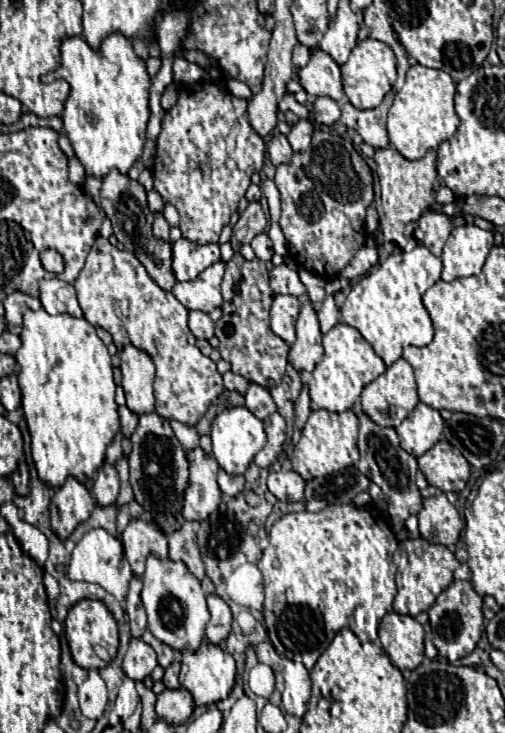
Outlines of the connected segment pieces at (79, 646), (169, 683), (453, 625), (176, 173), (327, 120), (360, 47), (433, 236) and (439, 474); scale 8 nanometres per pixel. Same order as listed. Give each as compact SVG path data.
M82 599L76 605L72 605L72 609L68 611L64 629L66 629L66 639L68 639L68 645L70 645L72 659L80 667L84 667L84 669L92 669L92 667L102 669L102 667L106 667L106 661L96 655L96 651L94 651L96 647L104 647L110 653L110 657L116 655L118 625L116 625L116 619L110 613L110 609L104 603L98 603L98 599Z
M176 659L176 661L172 661L172 665L170 667L166 667L166 671L164 671L164 685L168 687L168 689L178 689L180 687L180 681L178 681L178 673L180 673L180 661Z
M454 581L446 591L442 591L428 611L432 627L432 643L442 657L450 663L470 655L482 637L482 597L472 589L468 581Z
M202 81L178 91L176 105L166 113L162 121L162 131L156 139L156 159L152 167L154 189L162 195L164 201L172 203L180 213L180 231L182 237L194 243L218 243L222 227L230 221L230 215L238 209L238 201L244 197L250 175L262 169L264 165L264 141L250 127L246 103L234 107L234 95L224 93L216 83Z
M318 97L314 101L314 121L322 125L332 125L340 119L340 107L330 97Z
M364 39L352 51L348 63L342 67L342 85L348 101L358 109L374 109L382 103L384 95L392 89L392 83L397 79L396 57L390 47L376 39Z
M428 211L422 215L420 223L426 223L426 231L424 231L424 245L430 249L432 255L436 257L442 257L442 247L452 231L452 221L450 217L442 215L442 213L434 213L434 211Z
M438 441L430 451L418 457L418 465L426 481L444 493L462 491L470 477L468 461L446 441Z

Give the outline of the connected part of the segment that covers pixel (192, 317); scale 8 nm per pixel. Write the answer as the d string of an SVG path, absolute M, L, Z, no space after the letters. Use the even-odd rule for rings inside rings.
M190 311L188 313L188 327L196 339L210 339L214 337L214 323L212 319L202 311Z

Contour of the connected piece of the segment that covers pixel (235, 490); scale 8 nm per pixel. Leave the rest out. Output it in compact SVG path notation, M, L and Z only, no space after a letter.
M226 471L218 473L218 485L220 485L222 493L226 493L230 497L238 495L244 489L244 483L246 483L244 475L226 475Z

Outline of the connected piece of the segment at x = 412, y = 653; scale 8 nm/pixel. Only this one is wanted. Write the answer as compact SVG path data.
M386 613L378 635L390 661L400 671L412 671L424 659L424 627L410 615Z

